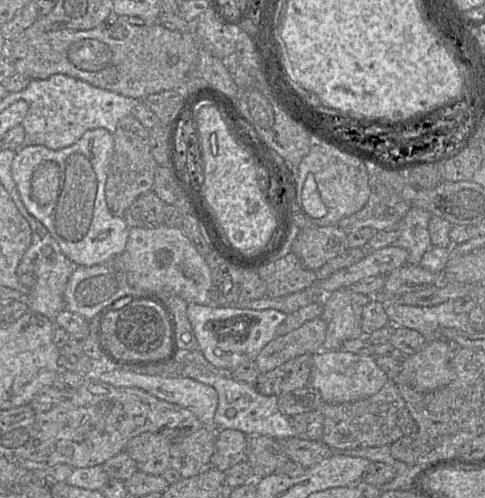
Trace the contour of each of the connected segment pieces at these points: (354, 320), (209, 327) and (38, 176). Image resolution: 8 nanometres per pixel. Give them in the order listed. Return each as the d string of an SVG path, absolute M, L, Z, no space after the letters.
M350 287L336 290L322 298L322 319L326 322L326 337L323 350L339 350L342 343L349 339L362 337L361 315L363 308L370 302L371 297L356 293Z
M188 303L188 319L198 342L198 349L216 371L231 373L244 363L253 362L262 348L275 336L287 314L275 310L226 308Z
M54 161L40 164L32 176L33 199L41 206L48 205L60 187L60 168Z

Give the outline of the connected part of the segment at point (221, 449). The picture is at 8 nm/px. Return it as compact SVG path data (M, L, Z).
M219 429L216 432L211 466L225 472L232 466L247 461L247 438L247 435L238 430Z

